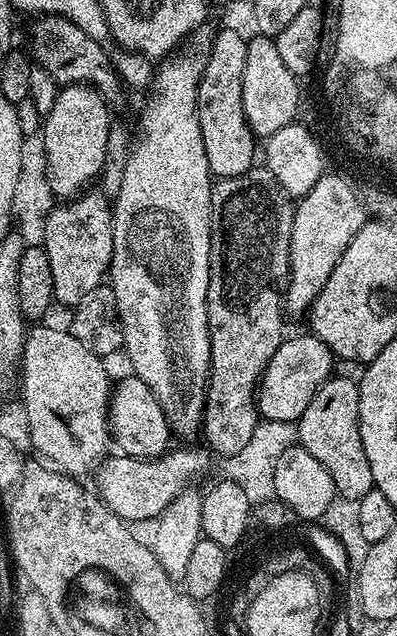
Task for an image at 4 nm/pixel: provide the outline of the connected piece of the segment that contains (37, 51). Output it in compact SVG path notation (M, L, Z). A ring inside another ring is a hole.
M41 16L34 21L31 28L31 48L30 55L38 67L43 68L54 78L55 83L60 86L69 84L87 84L103 95L104 100L114 102L122 92L125 92L125 85L119 79L119 73L116 72L114 64L111 62L108 49L103 49L104 45L100 41L89 38L81 26L69 22L63 16Z

